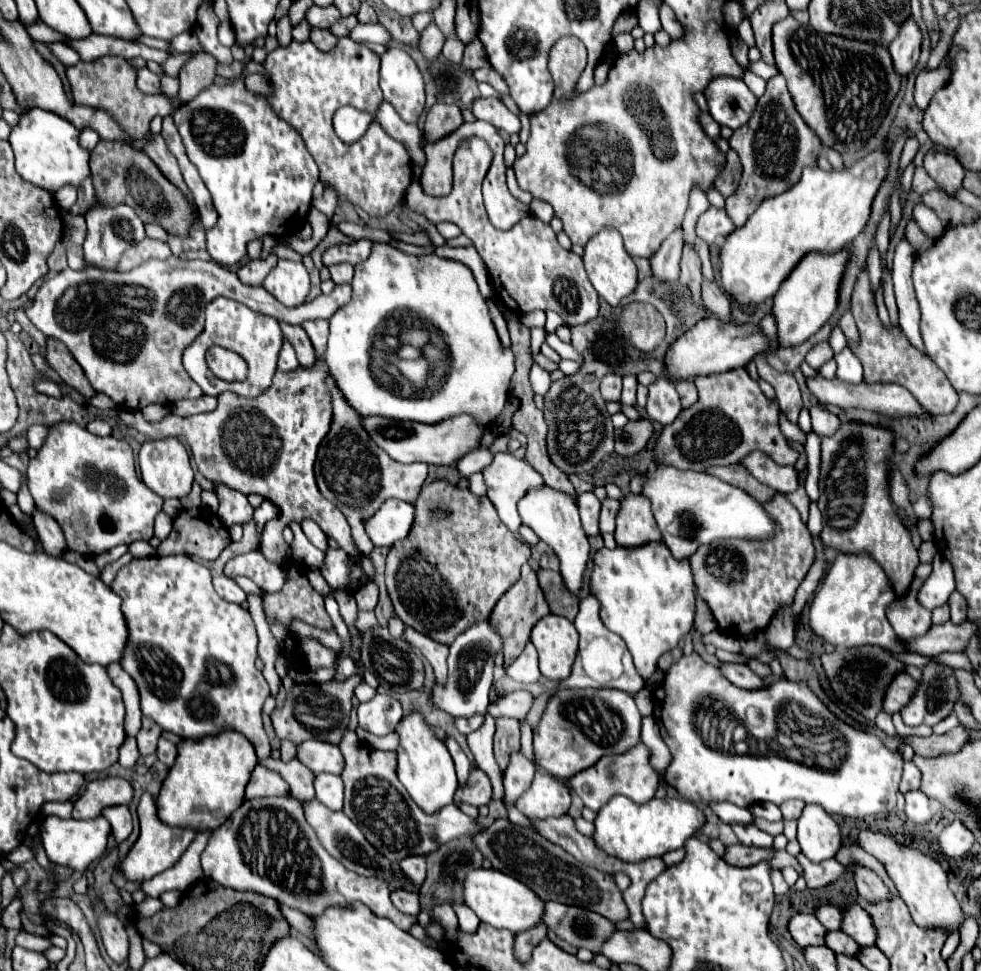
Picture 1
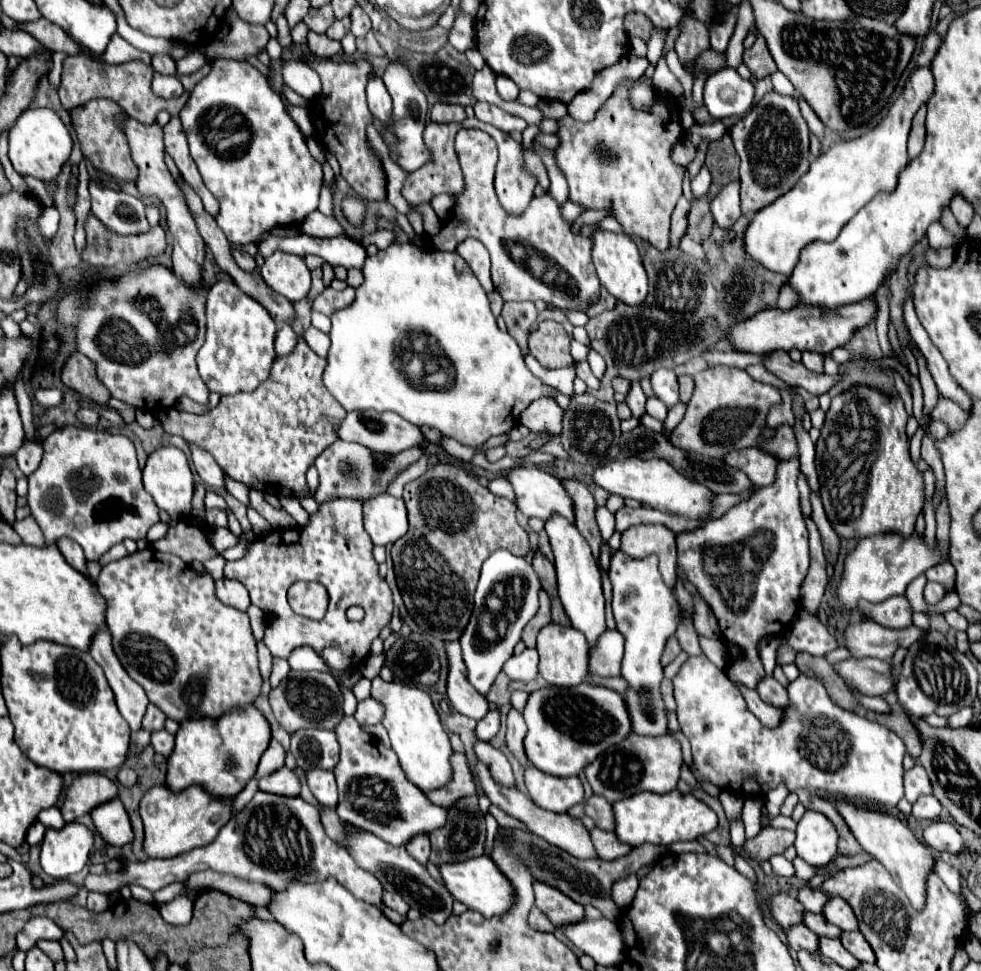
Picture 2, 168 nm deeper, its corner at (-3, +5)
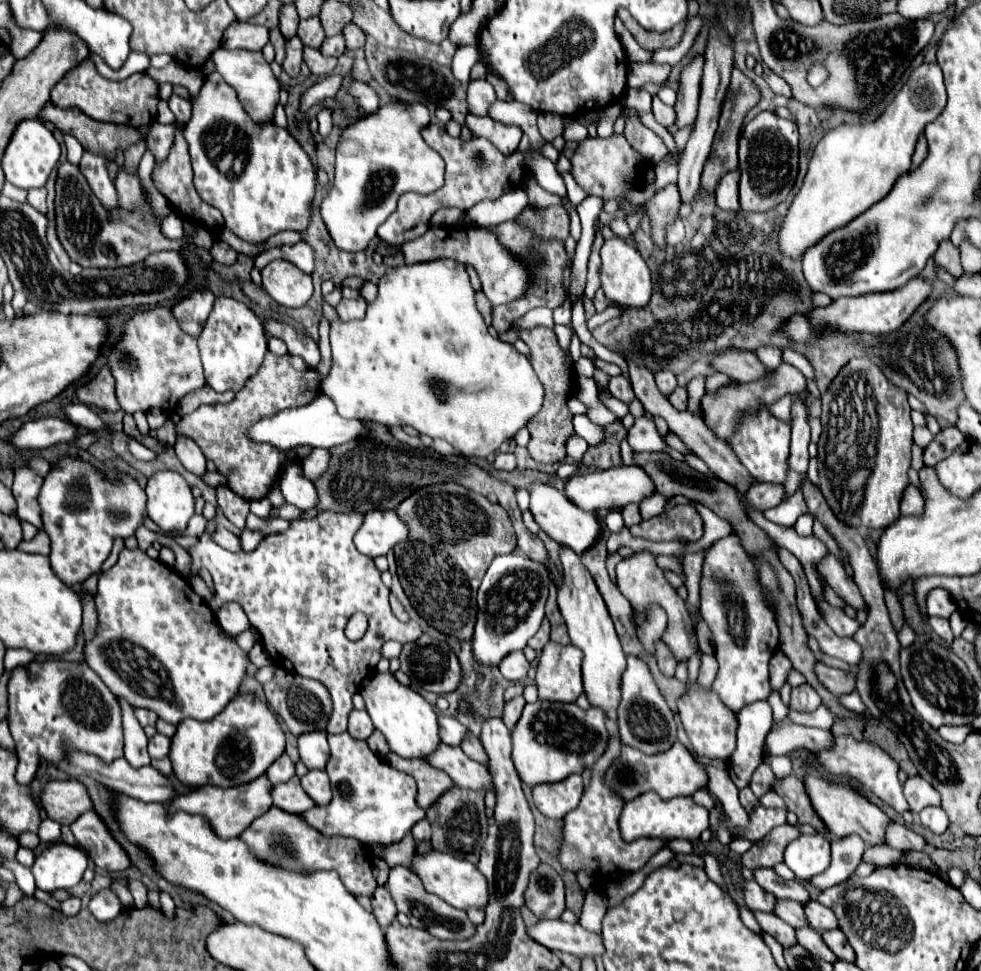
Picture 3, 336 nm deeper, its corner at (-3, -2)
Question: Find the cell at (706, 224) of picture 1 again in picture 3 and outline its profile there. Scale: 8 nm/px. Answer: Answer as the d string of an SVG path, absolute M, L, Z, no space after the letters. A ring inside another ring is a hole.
M739 170L729 172L721 178L721 184L717 186L717 206L725 212L737 212L739 210L739 194L737 194L737 184L739 184Z

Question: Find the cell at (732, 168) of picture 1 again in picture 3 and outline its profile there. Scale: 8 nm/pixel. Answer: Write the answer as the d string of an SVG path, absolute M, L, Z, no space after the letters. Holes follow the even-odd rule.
M733 70L731 84L727 90L729 92L727 92L727 100L725 100L725 106L723 106L723 112L719 118L719 128L717 128L717 134L713 140L713 148L711 148L711 154L705 162L705 170L701 174L701 194L713 194L721 176L725 176L727 172L733 172L737 168L737 140L741 134L743 118L761 100L761 92L759 92L757 84L751 78L747 78L741 70Z

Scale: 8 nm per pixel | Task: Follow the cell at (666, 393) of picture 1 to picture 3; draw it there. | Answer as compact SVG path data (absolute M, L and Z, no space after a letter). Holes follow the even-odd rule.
M657 372L655 382L657 382L657 388L661 390L663 396L669 396L677 388L677 378L673 372Z

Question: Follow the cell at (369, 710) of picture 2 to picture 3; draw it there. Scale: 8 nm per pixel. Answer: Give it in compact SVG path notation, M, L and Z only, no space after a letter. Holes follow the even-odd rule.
M353 710L349 714L349 730L347 732L357 740L367 740L369 734L373 732L373 724L369 720L369 714L365 710Z

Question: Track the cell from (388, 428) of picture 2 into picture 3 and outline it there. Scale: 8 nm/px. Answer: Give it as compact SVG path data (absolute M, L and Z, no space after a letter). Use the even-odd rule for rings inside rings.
M321 394L317 400L313 400L313 404L307 404L307 406L301 406L301 408L289 408L285 412L279 412L273 418L259 420L253 428L249 428L249 434L251 434L251 440L269 442L283 452L297 448L297 446L335 448L335 446L341 446L345 442L353 442L357 438L367 436L369 428L365 428L365 424L367 422L343 420L341 416L337 416L335 404L325 394Z

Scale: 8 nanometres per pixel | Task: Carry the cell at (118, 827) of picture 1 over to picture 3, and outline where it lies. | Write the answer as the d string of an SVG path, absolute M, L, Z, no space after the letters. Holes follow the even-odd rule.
M89 810L81 818L71 824L71 830L79 842L79 846L91 856L91 860L107 870L107 872L121 872L129 868L131 860L123 846L113 838L103 818Z

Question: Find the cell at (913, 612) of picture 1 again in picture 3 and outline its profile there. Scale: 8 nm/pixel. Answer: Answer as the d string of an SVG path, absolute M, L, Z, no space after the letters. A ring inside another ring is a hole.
M827 556L817 564L817 570L825 576L827 584L835 590L835 594L849 606L853 606L857 612L859 610L867 610L865 598L859 590L859 586L855 584L855 580L845 572L843 564L835 558L835 556Z

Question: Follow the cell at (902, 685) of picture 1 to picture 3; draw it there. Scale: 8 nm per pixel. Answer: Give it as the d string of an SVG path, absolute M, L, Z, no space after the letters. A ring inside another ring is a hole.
M817 662L817 668L815 668L819 680L837 696L843 696L843 694L851 694L853 690L857 690L857 676L855 672L843 672L843 670L837 670L837 668L829 668L821 662Z

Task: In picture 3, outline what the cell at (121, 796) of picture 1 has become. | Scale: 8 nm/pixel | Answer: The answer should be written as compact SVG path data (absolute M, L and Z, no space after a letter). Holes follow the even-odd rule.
M55 780L49 782L41 804L47 816L59 824L73 824L83 812L93 808L89 792L79 780Z

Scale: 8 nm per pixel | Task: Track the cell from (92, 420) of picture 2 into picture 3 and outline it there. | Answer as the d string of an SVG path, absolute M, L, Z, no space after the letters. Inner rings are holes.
M39 418L25 422L15 436L11 436L11 444L19 448L47 448L59 442L71 442L77 436L77 424L65 418Z

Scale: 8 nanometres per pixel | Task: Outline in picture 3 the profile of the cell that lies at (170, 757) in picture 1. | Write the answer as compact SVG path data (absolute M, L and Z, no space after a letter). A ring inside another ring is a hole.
M155 734L153 738L149 738L149 756L165 758L169 754L169 746L171 746L171 738L167 738L163 734Z

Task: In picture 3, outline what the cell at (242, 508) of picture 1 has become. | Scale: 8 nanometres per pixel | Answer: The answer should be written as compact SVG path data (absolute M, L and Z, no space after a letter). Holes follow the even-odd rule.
M179 436L177 442L175 442L175 454L179 456L181 464L193 472L195 476L203 476L207 472L207 458L203 456L201 448L191 440L191 438L185 438L185 436Z

